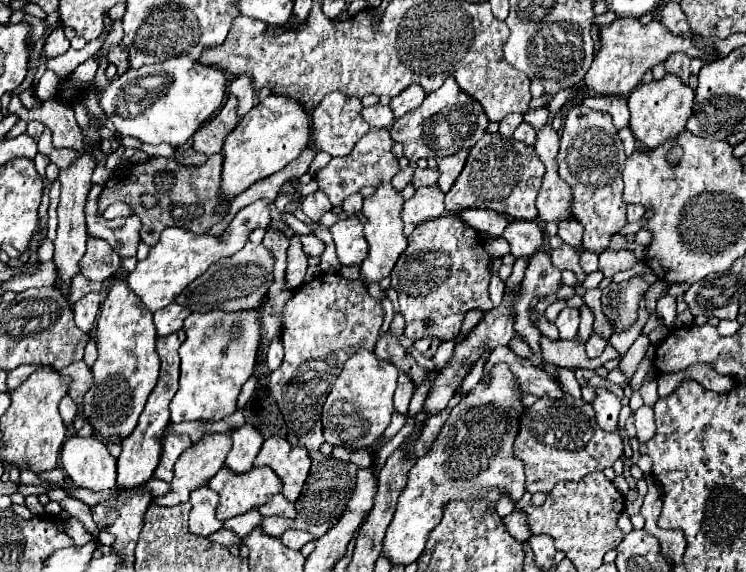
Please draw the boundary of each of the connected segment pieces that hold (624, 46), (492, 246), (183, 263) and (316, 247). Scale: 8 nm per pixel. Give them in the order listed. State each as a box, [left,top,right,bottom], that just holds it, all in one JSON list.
[[585,18,719,96],[485,238,511,258],[127,198,275,312],[301,234,325,256]]

